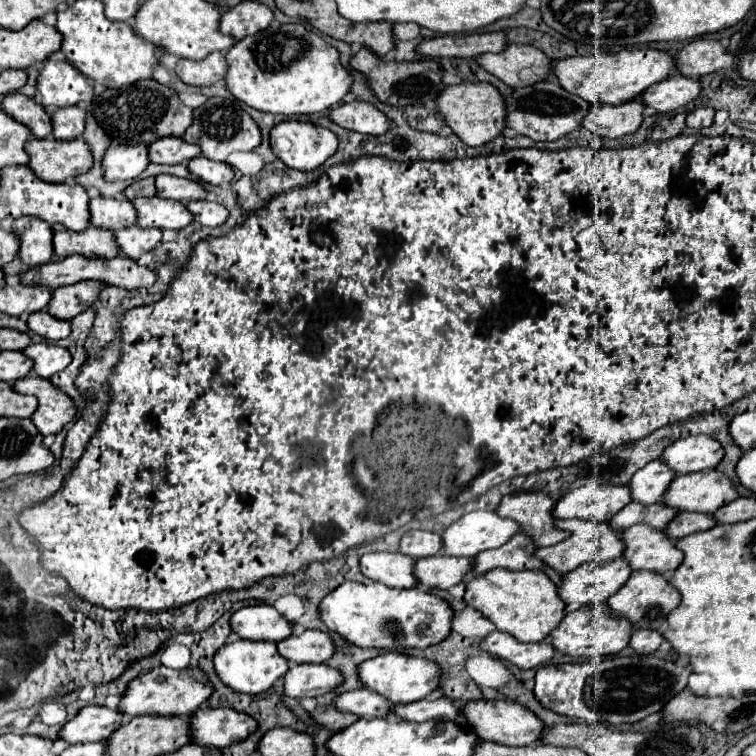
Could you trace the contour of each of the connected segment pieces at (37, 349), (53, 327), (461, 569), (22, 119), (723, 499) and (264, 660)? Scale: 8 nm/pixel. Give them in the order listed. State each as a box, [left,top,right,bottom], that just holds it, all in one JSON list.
[[23,342,71,380],[27,312,71,340],[415,554,473,588],[1,94,51,138],[663,470,739,514],[215,640,289,694]]

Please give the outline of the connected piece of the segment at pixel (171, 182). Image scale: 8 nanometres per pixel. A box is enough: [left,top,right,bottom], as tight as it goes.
[155,176,207,202]

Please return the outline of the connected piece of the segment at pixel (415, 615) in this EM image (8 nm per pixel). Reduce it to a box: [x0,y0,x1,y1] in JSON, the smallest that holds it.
[319,581,453,650]

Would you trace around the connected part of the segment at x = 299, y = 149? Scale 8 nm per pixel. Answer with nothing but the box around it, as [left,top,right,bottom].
[271,120,337,172]

